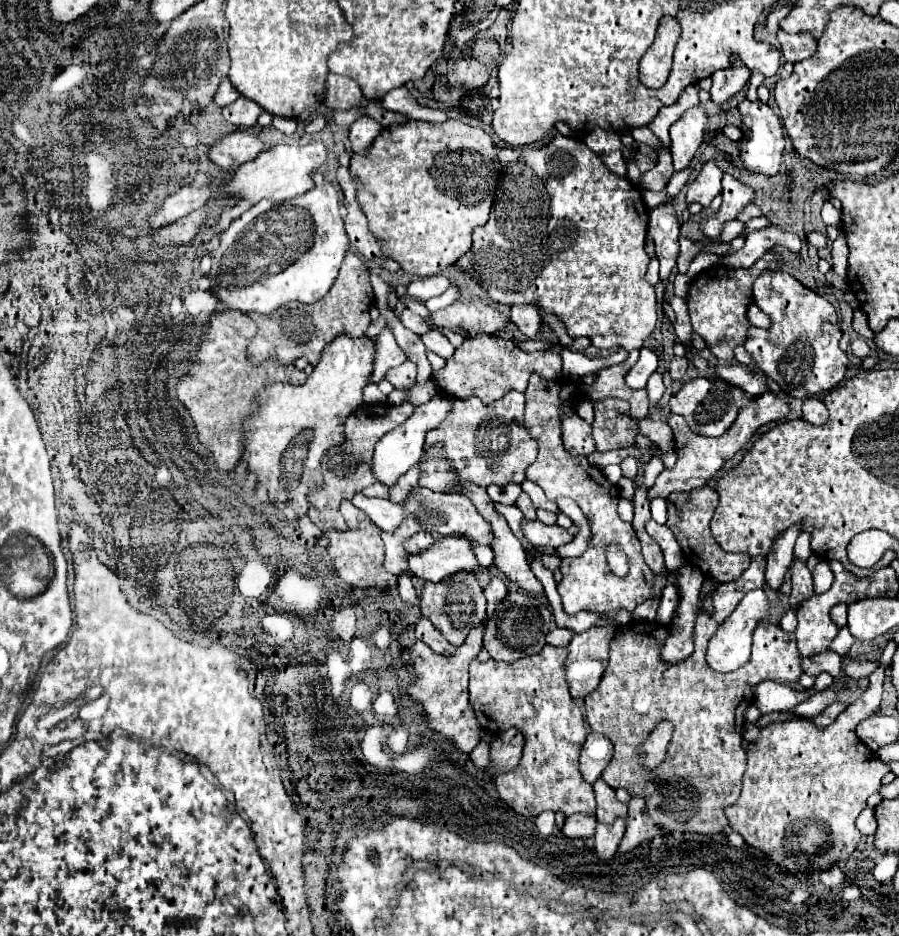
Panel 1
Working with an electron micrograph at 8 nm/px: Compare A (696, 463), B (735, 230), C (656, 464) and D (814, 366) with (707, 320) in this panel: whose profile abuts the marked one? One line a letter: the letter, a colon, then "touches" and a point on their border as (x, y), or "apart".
A: apart
B: apart
C: apart
D: touches (758, 277)

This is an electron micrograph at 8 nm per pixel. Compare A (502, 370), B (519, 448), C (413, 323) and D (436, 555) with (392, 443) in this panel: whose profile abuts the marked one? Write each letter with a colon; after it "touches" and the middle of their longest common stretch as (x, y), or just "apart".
A: touches (449, 394)
B: touches (439, 425)
C: apart
D: apart

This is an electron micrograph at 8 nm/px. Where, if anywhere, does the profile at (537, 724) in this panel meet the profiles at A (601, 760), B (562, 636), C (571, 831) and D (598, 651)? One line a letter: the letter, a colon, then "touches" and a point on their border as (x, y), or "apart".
A: touches (579, 763)
B: touches (556, 644)
C: touches (580, 812)
D: touches (566, 676)

